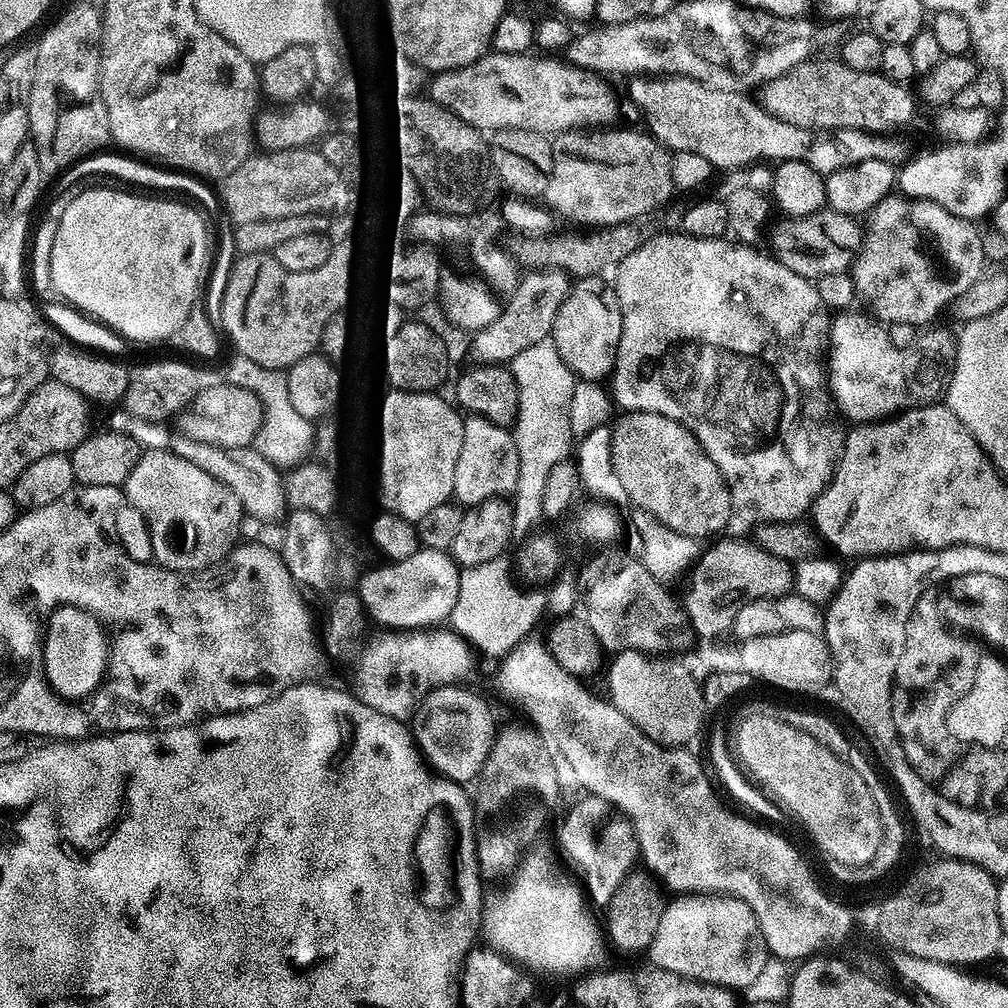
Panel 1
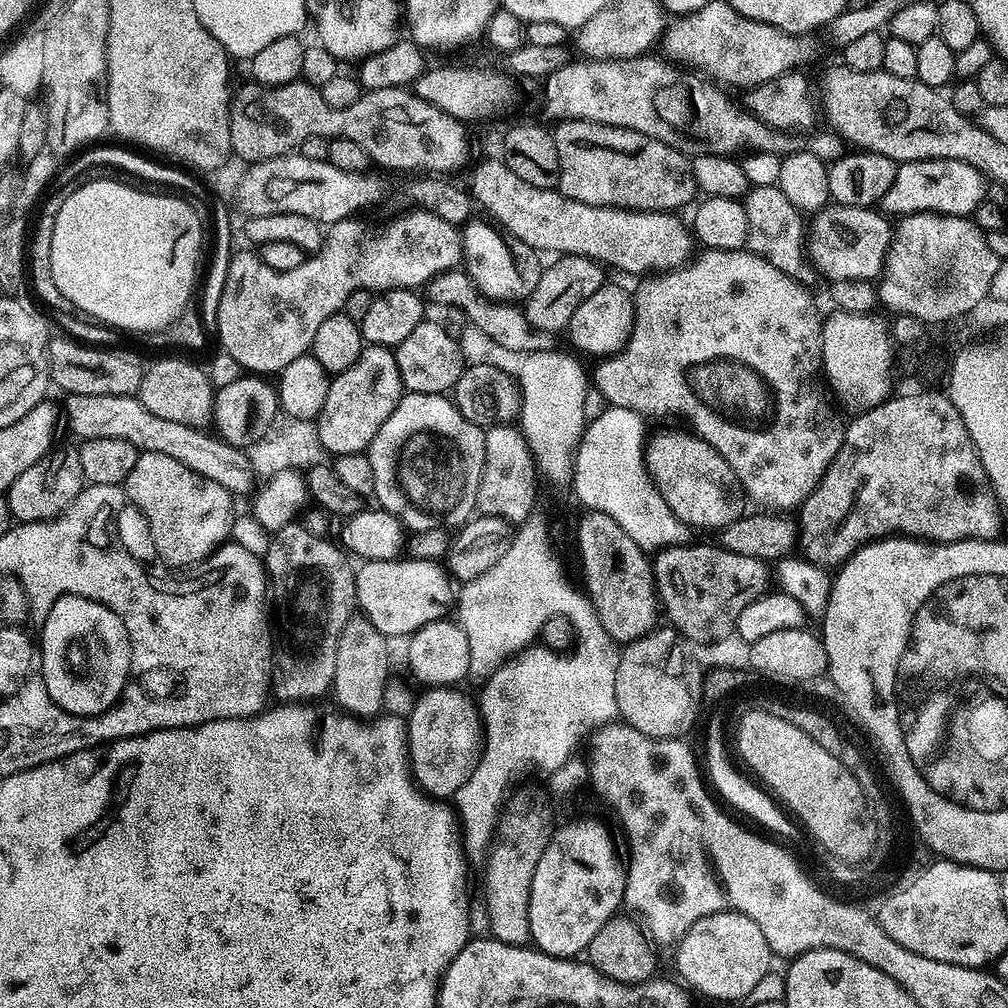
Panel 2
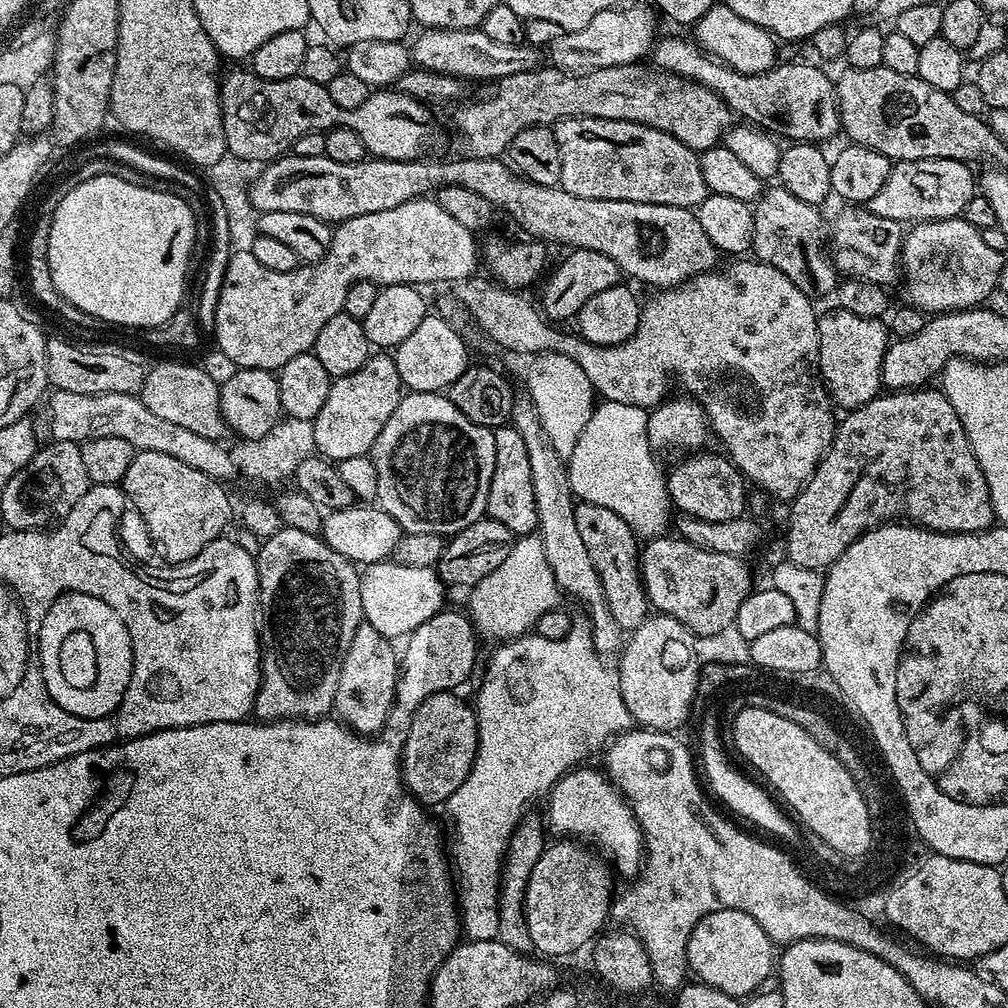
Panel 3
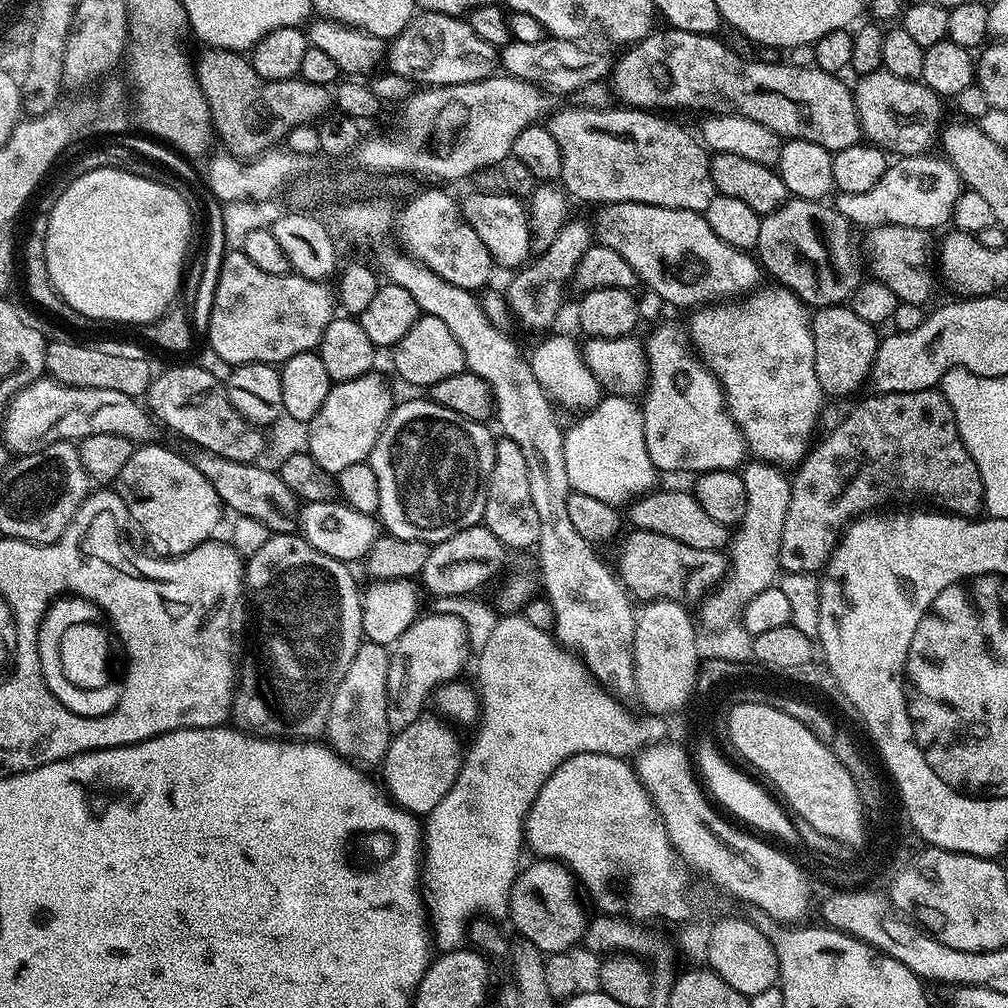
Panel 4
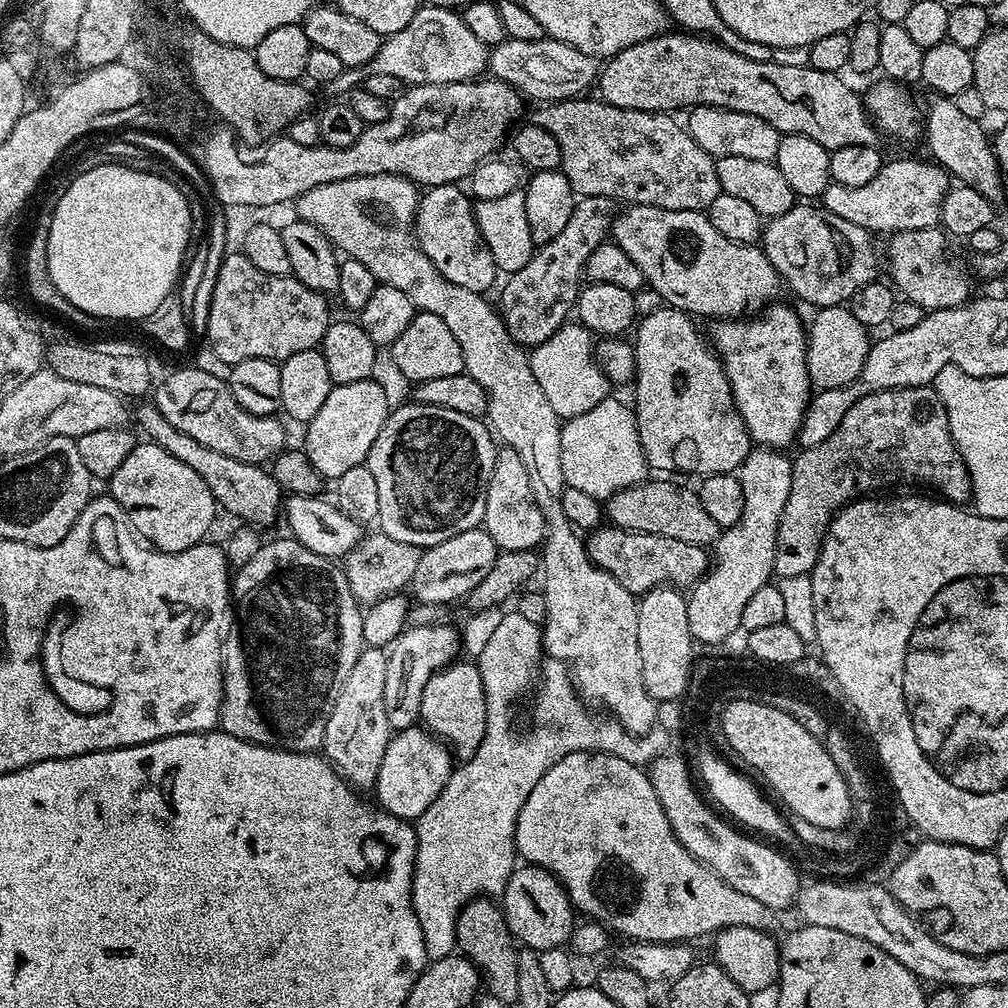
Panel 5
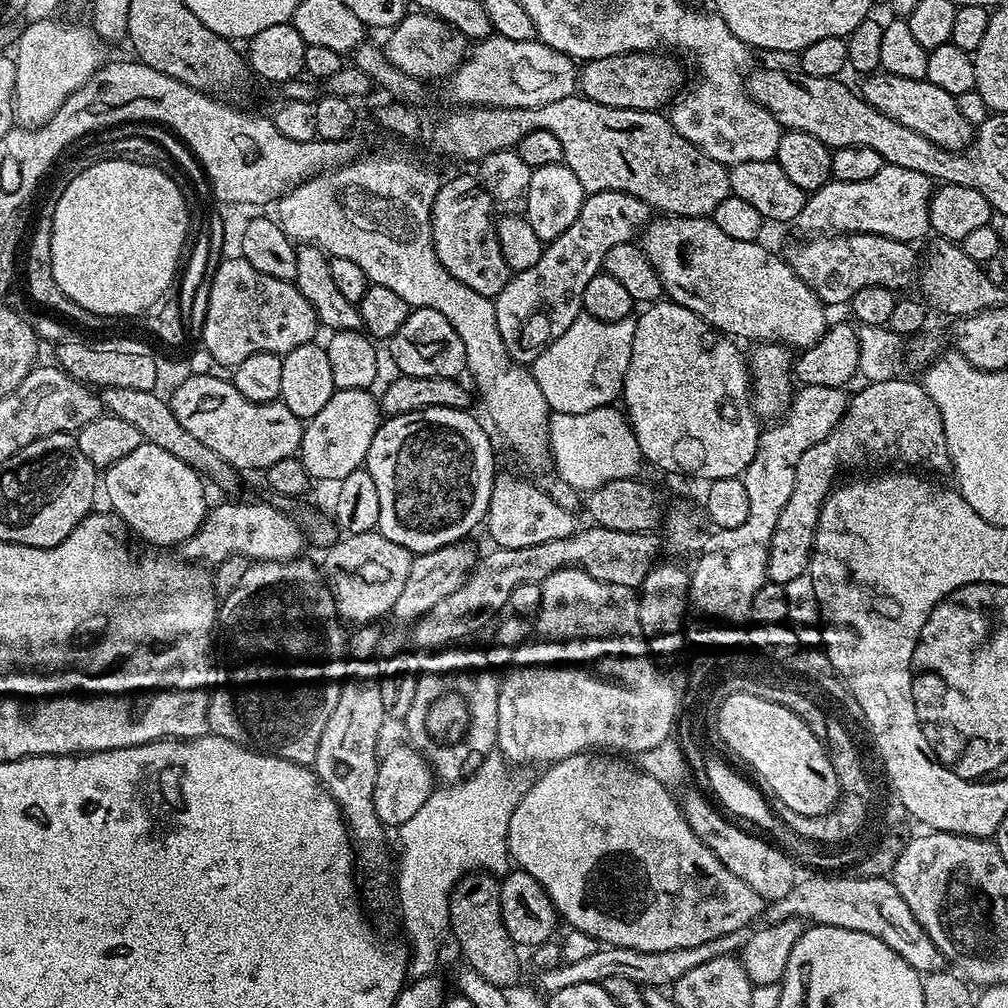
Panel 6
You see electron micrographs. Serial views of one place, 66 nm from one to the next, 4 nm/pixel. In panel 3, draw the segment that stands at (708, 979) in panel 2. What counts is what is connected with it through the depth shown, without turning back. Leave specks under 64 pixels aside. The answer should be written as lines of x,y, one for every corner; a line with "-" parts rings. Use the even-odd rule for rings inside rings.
723,908
706,914
694,926
688,939
686,959
691,975
699,983
735,996
747,998
757,991
774,972
774,941
758,926
750,914
733,908

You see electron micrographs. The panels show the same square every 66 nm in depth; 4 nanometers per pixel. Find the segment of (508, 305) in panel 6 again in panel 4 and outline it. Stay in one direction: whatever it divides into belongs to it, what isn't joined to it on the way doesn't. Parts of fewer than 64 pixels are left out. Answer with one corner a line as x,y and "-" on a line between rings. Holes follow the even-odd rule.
578,220
566,222
562,230
558,230
558,238
554,238
554,242
550,242
550,246
546,246
546,250
535,257
537,260
525,263
513,275
517,276
506,287
511,313
528,328
550,327
564,304
564,287
569,287
582,254
586,254
593,243
594,234
589,227
587,229

